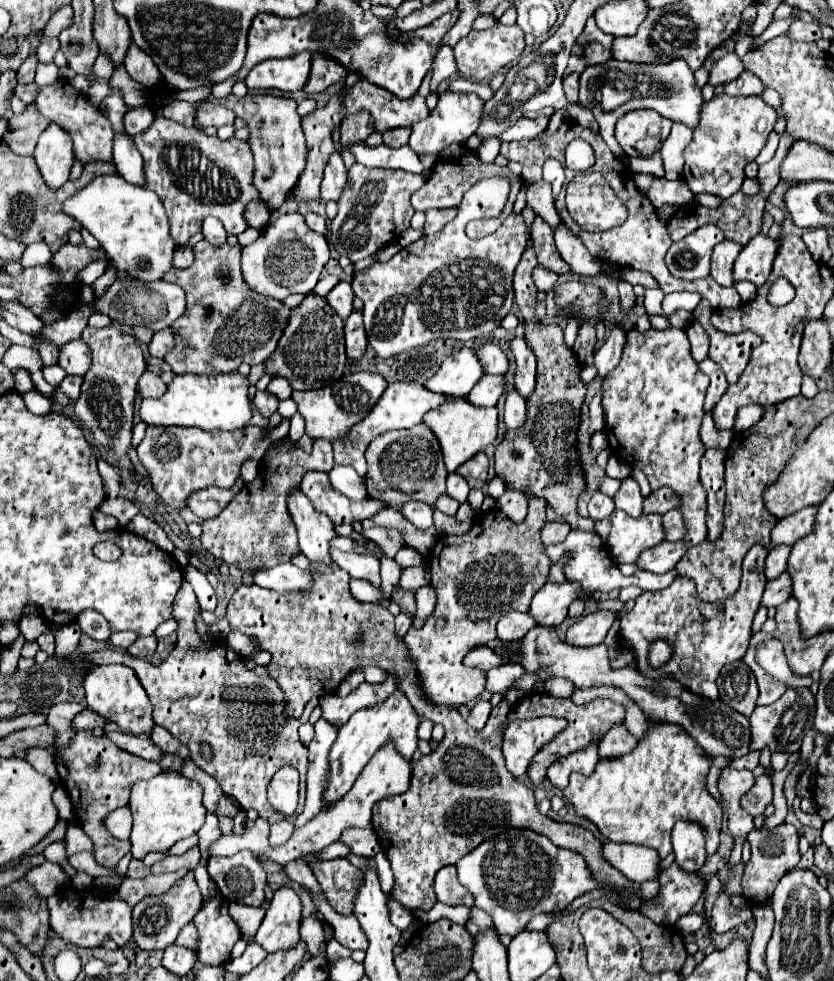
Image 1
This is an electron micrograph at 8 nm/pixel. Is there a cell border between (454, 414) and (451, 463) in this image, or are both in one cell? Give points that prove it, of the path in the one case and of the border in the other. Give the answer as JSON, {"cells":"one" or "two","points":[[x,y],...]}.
{"cells":"one","points":[[464,439]]}

